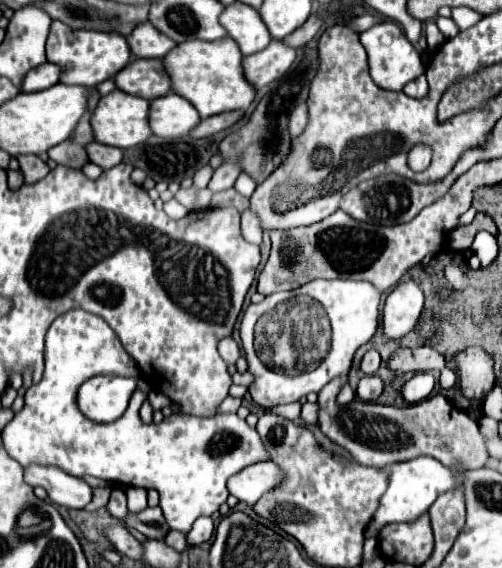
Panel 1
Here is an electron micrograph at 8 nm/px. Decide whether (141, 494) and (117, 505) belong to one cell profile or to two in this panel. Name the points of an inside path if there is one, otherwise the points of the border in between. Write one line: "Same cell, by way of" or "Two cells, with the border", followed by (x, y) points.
Two cells, with the border (124, 489), (128, 501), (128, 512)

